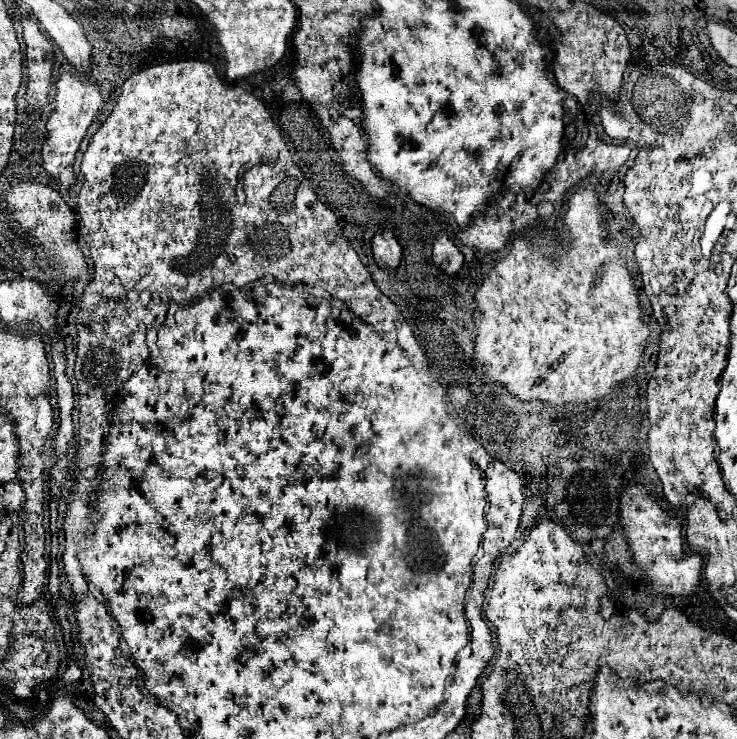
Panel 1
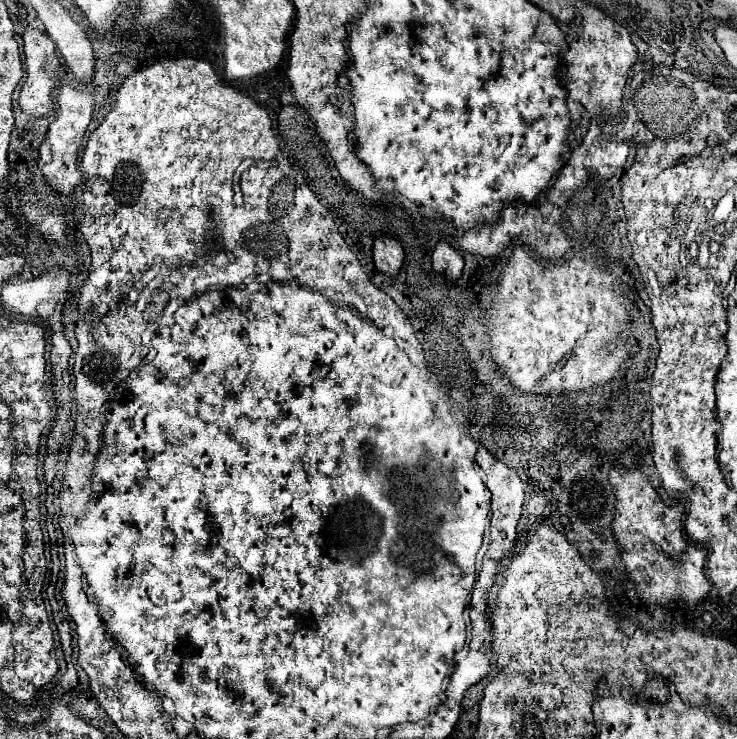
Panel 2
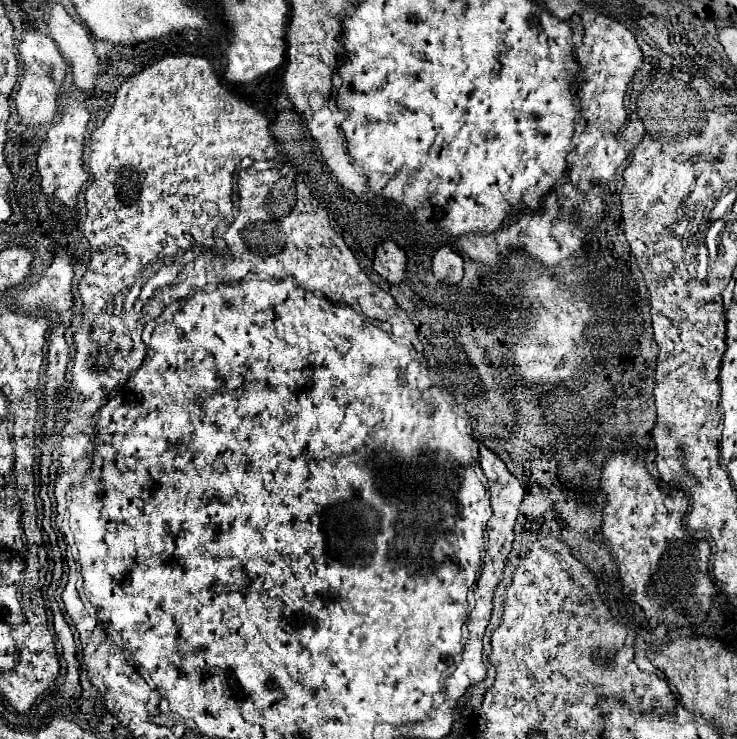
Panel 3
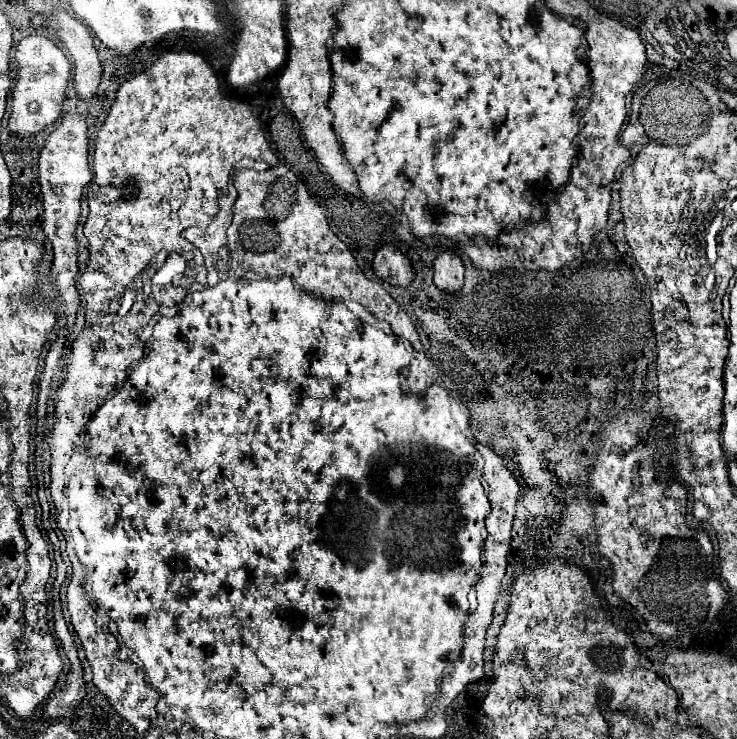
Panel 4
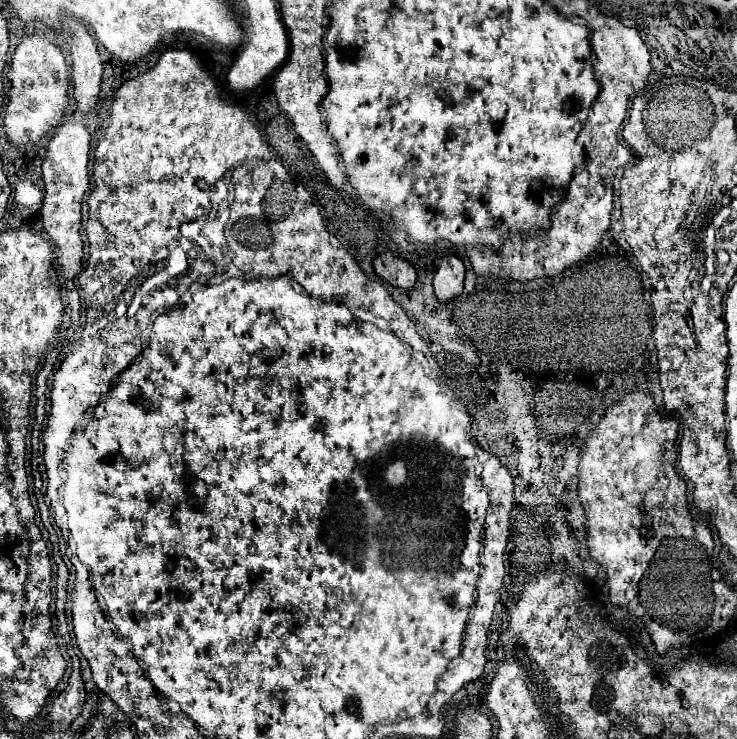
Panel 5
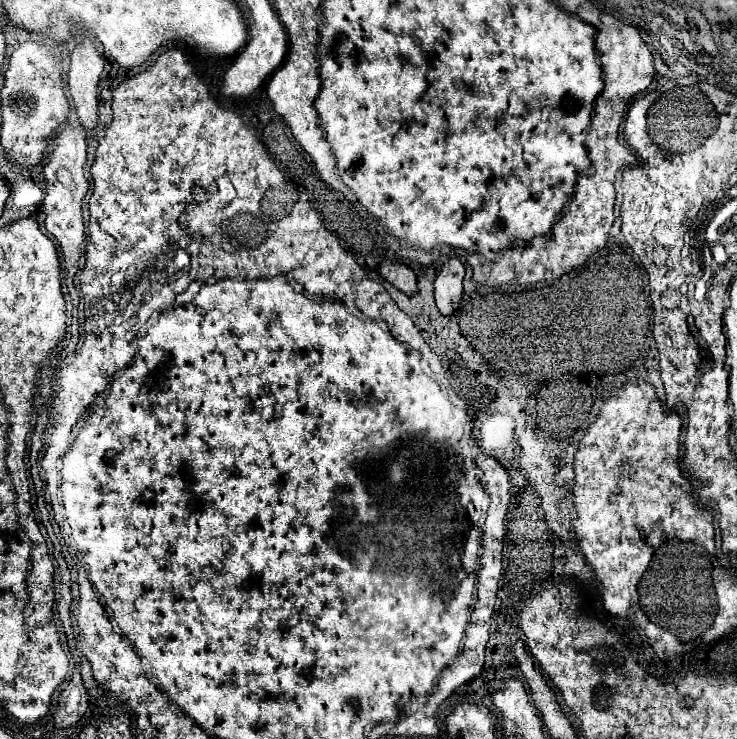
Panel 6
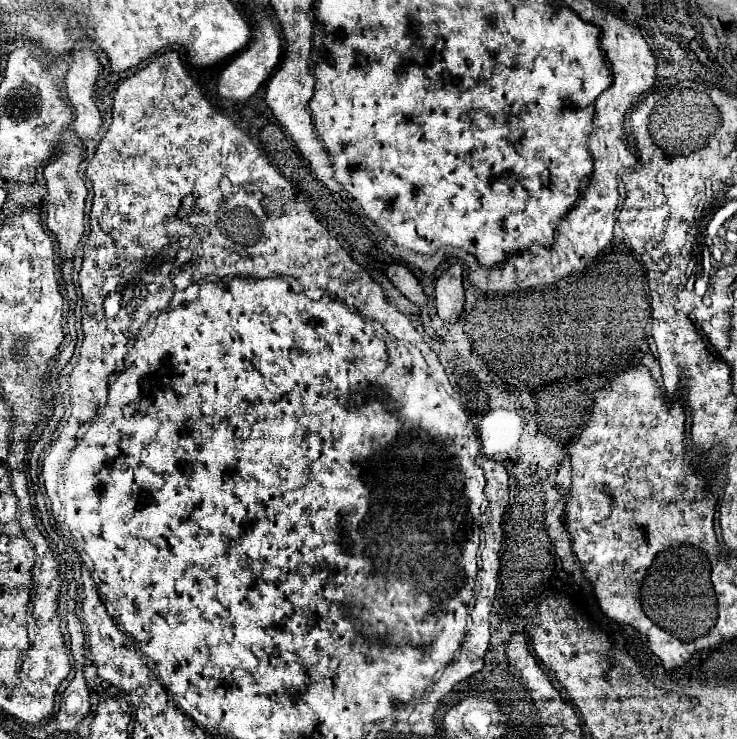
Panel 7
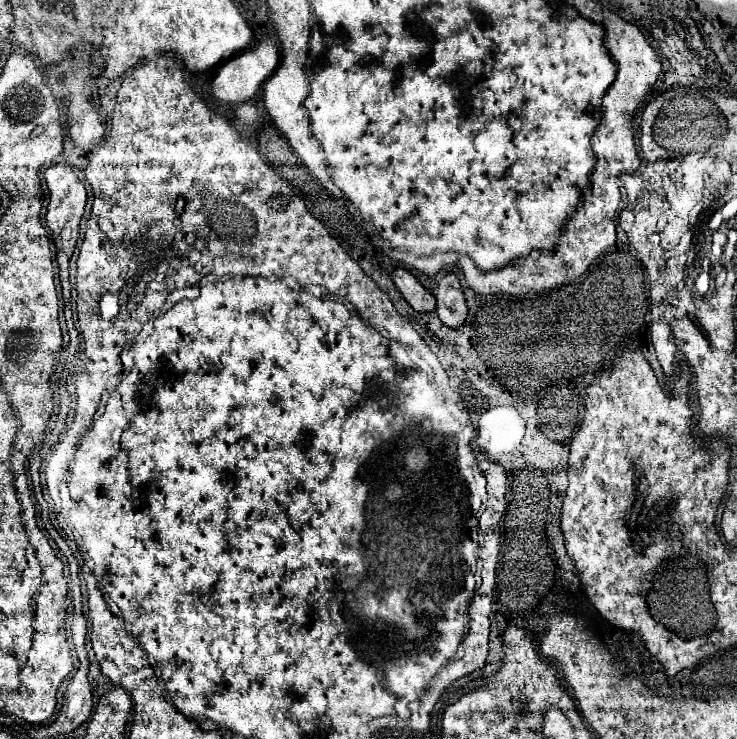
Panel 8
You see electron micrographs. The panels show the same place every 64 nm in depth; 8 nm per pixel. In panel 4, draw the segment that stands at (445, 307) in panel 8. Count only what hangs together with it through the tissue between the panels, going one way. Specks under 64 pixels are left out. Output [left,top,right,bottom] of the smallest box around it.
[434,252,464,292]

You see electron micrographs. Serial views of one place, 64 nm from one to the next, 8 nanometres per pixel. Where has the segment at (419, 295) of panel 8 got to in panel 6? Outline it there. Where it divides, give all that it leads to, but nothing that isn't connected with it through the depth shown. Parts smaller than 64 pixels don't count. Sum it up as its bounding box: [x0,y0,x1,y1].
[380,260,418,296]

